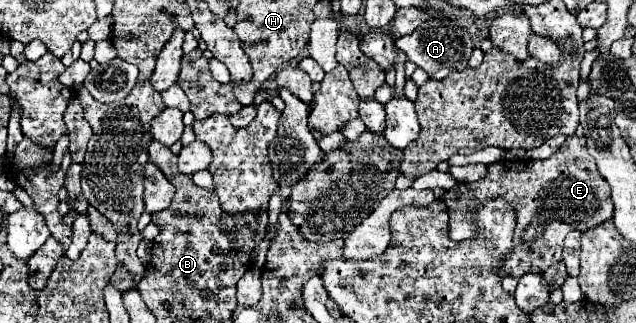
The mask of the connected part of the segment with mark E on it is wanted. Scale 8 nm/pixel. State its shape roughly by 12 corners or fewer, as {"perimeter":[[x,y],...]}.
{"perimeter":[[566,137],[548,159],[502,159],[444,191],[454,241],[478,203],[516,211],[500,277],[568,279],[562,241],[614,217],[610,187]]}

